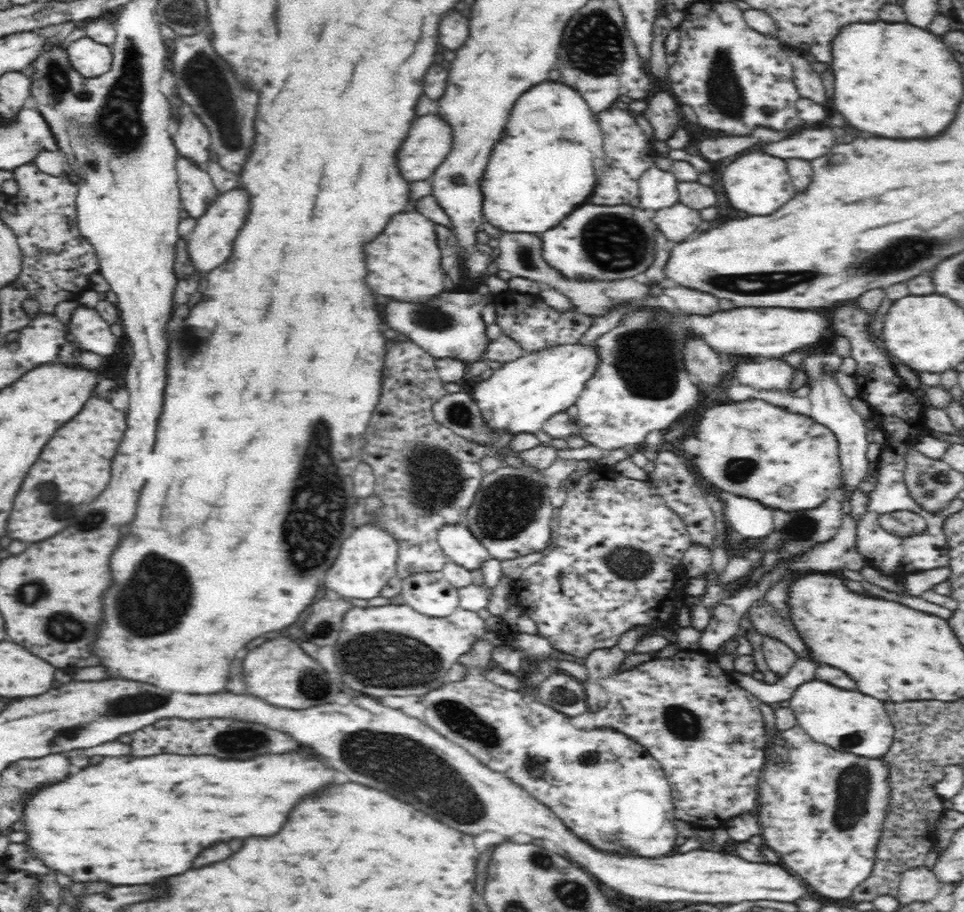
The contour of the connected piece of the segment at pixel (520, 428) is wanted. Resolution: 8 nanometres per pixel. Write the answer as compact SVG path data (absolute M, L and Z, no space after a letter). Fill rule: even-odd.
M568 343L527 353L514 362L495 367L489 379L475 384L472 397L490 426L499 432L538 433L543 424L559 412L574 406L587 384L603 366L602 345Z

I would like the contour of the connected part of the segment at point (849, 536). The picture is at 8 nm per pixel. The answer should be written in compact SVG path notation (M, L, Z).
M843 517L843 525L833 540L822 547L816 547L812 556L797 566L820 568L820 572L834 570L857 570L870 563L864 554L858 552L857 525L850 517Z

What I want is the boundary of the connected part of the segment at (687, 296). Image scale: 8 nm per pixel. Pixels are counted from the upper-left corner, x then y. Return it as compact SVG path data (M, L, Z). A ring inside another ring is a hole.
M668 288L664 289L664 296L670 296L674 300L674 306L686 314L686 316L708 316L712 312L718 312L718 300L714 296L704 296L700 292L692 292L686 288Z

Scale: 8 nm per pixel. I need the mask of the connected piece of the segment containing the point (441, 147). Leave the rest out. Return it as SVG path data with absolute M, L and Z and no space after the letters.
M436 116L416 118L398 150L400 176L412 183L428 180L442 164L450 146L452 136L448 136L446 124L440 124Z

